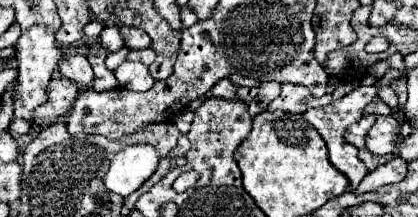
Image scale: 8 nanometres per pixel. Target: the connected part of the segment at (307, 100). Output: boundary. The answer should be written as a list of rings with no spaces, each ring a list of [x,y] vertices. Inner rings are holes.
[[[282,84],[282,92],[280,96],[268,106],[268,110],[284,110],[284,112],[294,112],[294,114],[302,114],[308,108],[316,108],[316,106],[326,106],[338,98],[342,98],[348,90],[338,86],[332,94],[322,96],[320,100],[314,98],[308,88],[298,86],[298,84]]]

